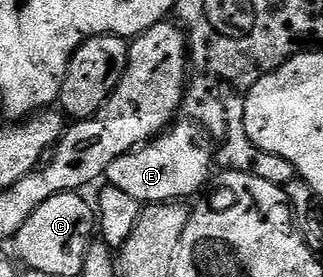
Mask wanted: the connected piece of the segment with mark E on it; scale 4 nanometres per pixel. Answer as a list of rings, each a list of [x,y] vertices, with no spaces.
[[[177,121],[151,142],[114,160],[106,175],[107,185],[122,188],[122,192],[134,196],[141,204],[179,202],[198,193],[214,171],[214,151],[208,135],[195,122],[183,121]]]

